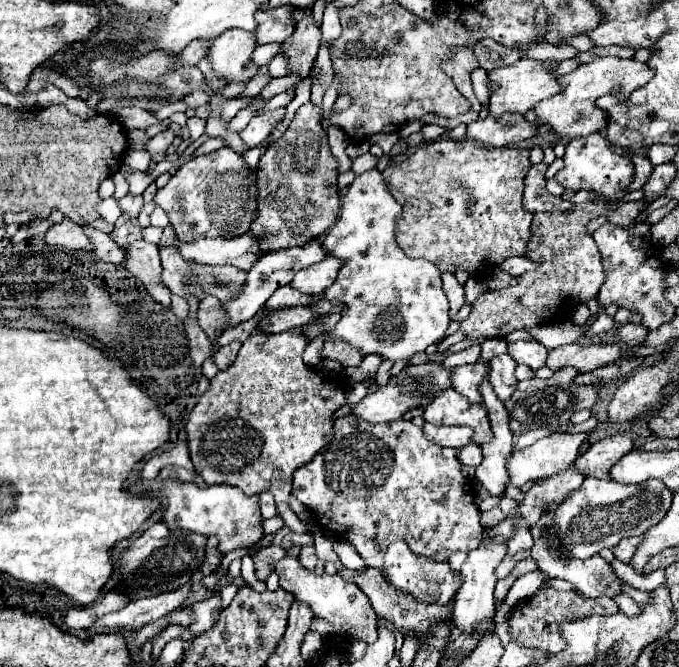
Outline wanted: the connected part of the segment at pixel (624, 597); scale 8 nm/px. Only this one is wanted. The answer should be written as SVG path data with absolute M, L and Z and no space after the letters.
M620 592L618 596L614 596L614 600L616 600L616 604L618 604L618 608L626 614L626 616L638 616L638 612L640 612L640 606L626 594L626 592Z

